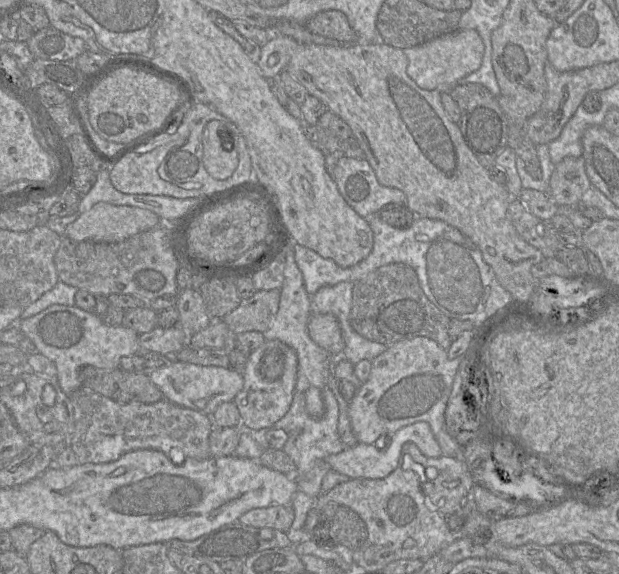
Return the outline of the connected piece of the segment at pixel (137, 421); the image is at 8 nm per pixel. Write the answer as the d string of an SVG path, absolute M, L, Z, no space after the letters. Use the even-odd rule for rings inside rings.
M80 387L70 395L74 409L74 432L68 445L74 451L78 464L116 461L123 454L139 449L155 449L169 457L171 448L180 449L186 458L206 459L211 455L209 436L215 428L210 416L178 406L166 399L155 403L138 401L122 403L112 400L91 389Z

